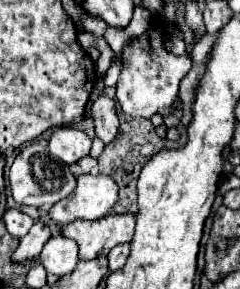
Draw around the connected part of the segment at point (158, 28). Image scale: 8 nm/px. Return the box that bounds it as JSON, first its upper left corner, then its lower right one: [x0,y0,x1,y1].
[115,18,192,118]

